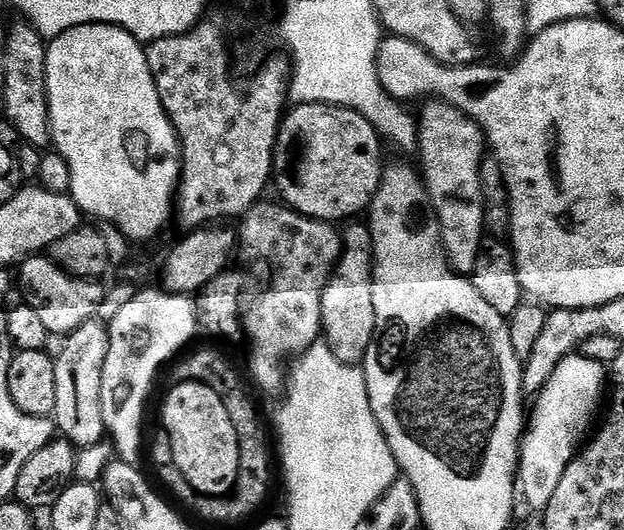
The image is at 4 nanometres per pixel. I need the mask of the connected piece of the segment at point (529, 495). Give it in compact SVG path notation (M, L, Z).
M572 355L557 363L553 375L534 398L535 406L532 409L530 406L523 440L519 442L517 493L522 504L524 501L536 511L546 509L549 499L553 499L553 491L557 491L557 483L561 483L561 475L565 475L565 467L569 467L576 453L588 440L596 424L595 416L598 413L600 416L608 385L608 366L593 359Z

